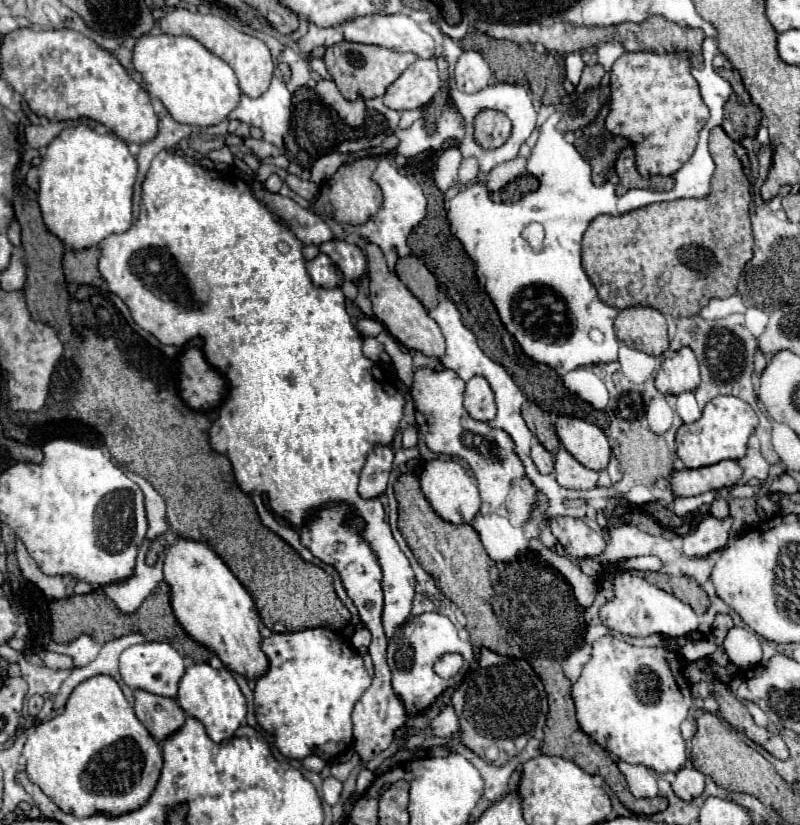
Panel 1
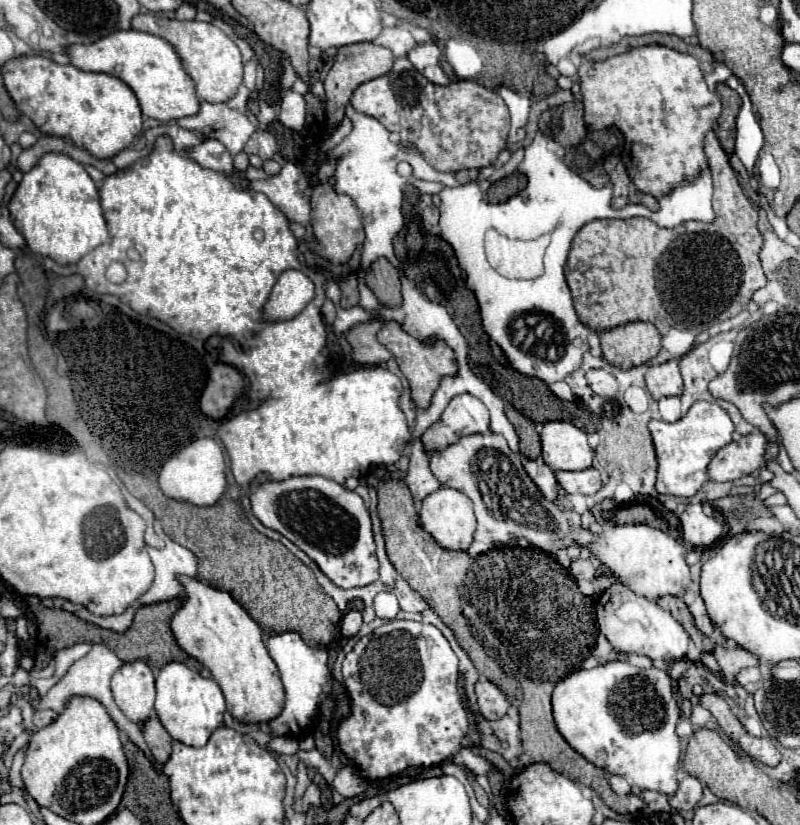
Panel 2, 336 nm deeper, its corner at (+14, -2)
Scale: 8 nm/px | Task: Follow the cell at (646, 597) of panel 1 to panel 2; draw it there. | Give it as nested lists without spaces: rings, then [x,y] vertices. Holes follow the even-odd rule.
[[[622,583],[610,585],[596,601],[596,619],[600,633],[620,651],[646,655],[650,659],[682,659],[688,649],[688,633],[684,627],[654,601],[636,595]]]

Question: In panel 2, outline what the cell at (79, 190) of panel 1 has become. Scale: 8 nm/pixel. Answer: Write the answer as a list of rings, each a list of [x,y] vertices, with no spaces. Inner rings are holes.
[[[46,153],[28,173],[24,173],[10,201],[10,215],[28,247],[60,265],[76,263],[82,255],[108,239],[96,183],[82,163],[64,153]]]

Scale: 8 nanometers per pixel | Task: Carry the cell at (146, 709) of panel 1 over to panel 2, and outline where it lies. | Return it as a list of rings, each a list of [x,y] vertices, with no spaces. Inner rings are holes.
[[[150,717],[148,721],[144,721],[142,735],[154,755],[154,761],[158,765],[164,765],[172,751],[172,735],[164,729],[164,725],[160,723],[158,717]]]

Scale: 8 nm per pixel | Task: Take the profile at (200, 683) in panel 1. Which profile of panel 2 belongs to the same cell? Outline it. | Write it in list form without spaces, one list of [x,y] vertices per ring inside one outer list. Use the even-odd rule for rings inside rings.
[[[168,663],[156,677],[156,715],[166,731],[184,745],[202,747],[210,739],[212,731],[222,725],[226,711],[224,695],[214,679],[204,679],[198,671],[188,669],[184,663]]]

